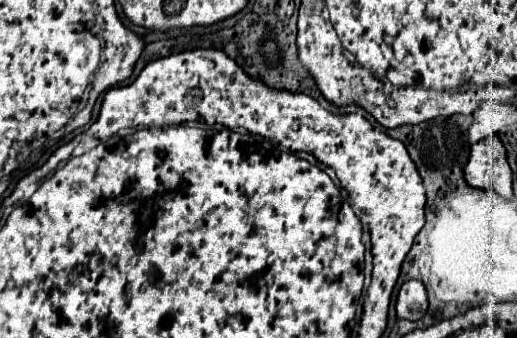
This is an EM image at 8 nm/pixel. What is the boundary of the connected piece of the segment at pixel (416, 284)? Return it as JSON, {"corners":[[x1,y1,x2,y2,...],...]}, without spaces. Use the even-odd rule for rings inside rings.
{"corners":[[409,280,401,286,397,298,397,316,405,320,419,320,427,312,427,290,423,282]]}

